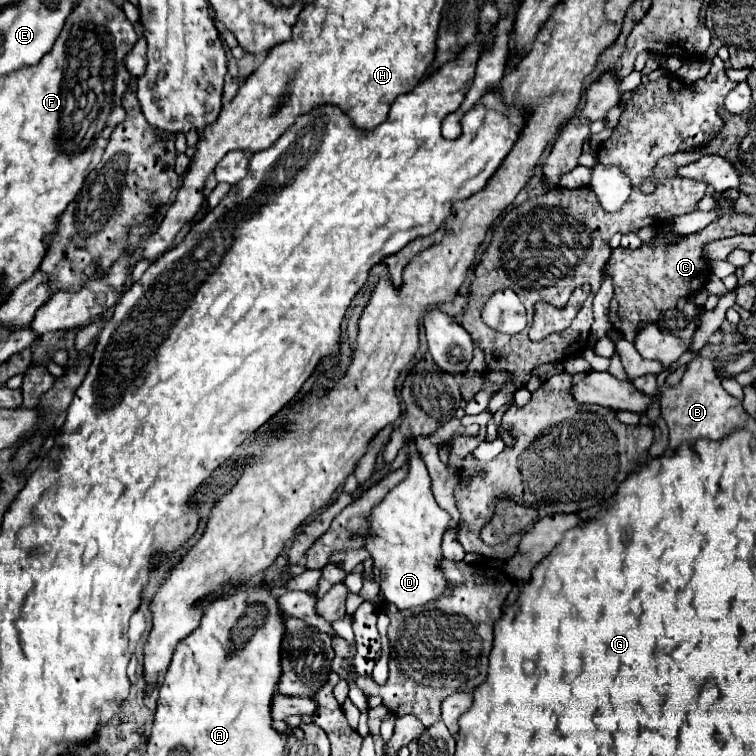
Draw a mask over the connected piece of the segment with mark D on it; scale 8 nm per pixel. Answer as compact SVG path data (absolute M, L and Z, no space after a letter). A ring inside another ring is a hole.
M412 448L408 476L372 510L370 536L366 540L366 550L374 560L374 568L380 572L380 590L398 610L432 602L448 590L448 580L444 578L440 562L444 558L442 538L450 520L450 514L434 500L428 470Z

